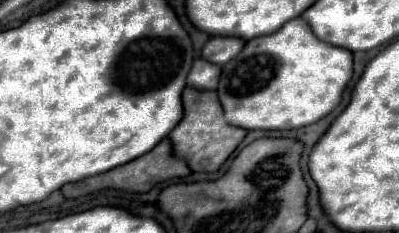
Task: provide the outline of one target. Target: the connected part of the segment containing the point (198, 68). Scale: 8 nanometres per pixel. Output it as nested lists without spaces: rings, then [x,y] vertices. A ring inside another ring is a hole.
[[[195,58],[193,68],[187,76],[187,86],[195,86],[201,90],[215,90],[219,76],[221,76],[221,66],[213,66],[213,62]]]

